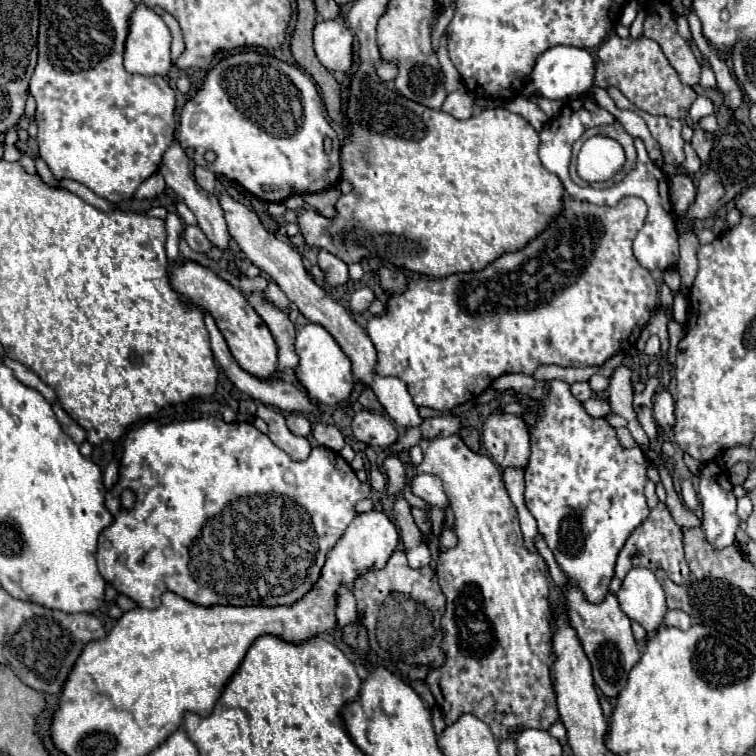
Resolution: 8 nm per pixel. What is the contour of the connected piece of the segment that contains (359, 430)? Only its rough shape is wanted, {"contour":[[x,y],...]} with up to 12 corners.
{"contour":[[368,410],[352,418],[360,442],[380,448],[394,444],[396,426]]}

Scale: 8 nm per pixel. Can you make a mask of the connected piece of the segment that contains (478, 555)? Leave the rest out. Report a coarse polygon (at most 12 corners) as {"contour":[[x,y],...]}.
{"contour":[[422,440],[454,510],[438,558],[450,726],[560,720],[546,562],[492,458]]}

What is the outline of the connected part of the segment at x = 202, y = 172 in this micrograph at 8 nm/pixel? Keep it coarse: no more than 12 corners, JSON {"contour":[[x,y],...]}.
{"contour":[[194,168],[196,182],[214,192],[214,174],[208,168]]}

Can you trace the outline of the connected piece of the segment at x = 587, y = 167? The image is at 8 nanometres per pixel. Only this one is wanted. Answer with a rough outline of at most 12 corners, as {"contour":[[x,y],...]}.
{"contour":[[594,136],[578,154],[578,176],[610,180],[624,166],[622,146]]}

